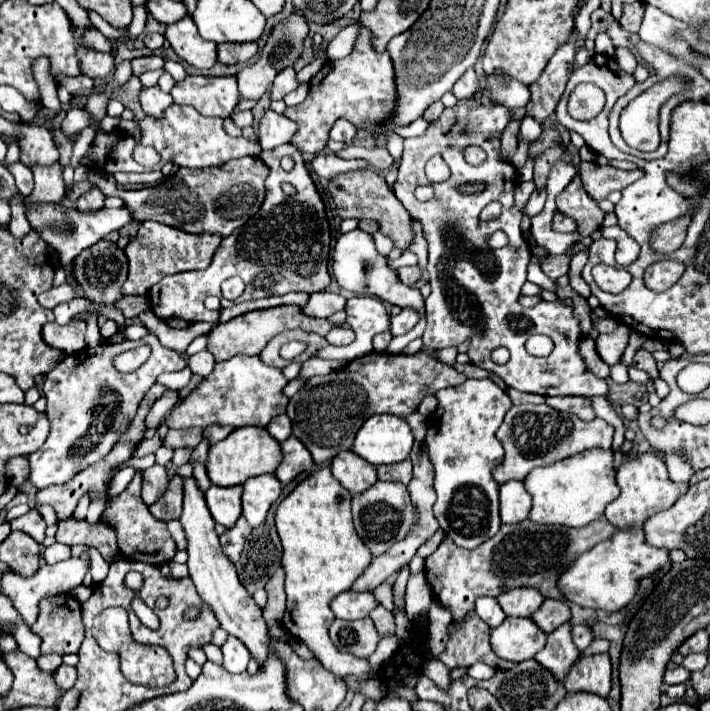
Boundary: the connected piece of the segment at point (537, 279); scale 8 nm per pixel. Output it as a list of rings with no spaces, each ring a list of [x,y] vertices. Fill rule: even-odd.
[[[532,256],[530,264],[528,264],[528,280],[534,282],[534,284],[538,284],[538,286],[544,288],[544,290],[552,290],[552,292],[556,292],[557,290],[555,282],[552,282],[552,286],[550,286],[550,278],[542,272],[542,268],[540,268],[540,258],[538,258],[538,256]]]

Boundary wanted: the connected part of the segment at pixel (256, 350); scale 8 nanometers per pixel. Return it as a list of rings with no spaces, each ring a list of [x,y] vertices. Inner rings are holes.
[[[278,306],[278,308],[268,308],[268,310],[254,310],[254,312],[246,312],[242,316],[232,318],[226,324],[218,324],[210,334],[208,334],[208,350],[214,354],[216,362],[222,362],[236,356],[236,354],[260,354],[262,348],[280,332],[284,330],[306,330],[306,332],[316,332],[320,336],[326,336],[334,324],[330,320],[322,320],[322,318],[308,318],[302,314],[302,308],[298,306]]]

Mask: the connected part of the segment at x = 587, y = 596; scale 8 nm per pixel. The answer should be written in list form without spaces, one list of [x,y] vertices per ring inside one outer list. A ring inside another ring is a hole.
[[[646,452],[634,460],[624,460],[616,472],[616,480],[620,486],[620,496],[606,506],[606,520],[610,524],[618,524],[620,530],[612,538],[596,544],[592,550],[576,558],[576,562],[560,574],[560,582],[556,582],[556,588],[568,602],[610,612],[622,610],[634,598],[638,580],[652,576],[668,562],[668,550],[650,548],[644,542],[642,526],[656,512],[670,508],[688,488],[688,484],[676,484],[668,478],[664,460],[654,452]]]

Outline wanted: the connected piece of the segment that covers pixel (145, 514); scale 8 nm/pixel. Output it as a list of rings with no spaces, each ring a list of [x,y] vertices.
[[[136,470],[136,476],[128,484],[128,488],[118,498],[108,500],[108,506],[102,514],[102,518],[104,518],[104,522],[108,522],[116,528],[118,548],[120,548],[122,556],[126,556],[130,560],[140,560],[140,562],[144,560],[148,564],[162,564],[162,562],[168,562],[168,560],[174,558],[176,544],[166,530],[166,522],[154,518],[150,514],[148,506],[144,504],[144,500],[140,498],[140,486],[142,486],[142,472]]]

